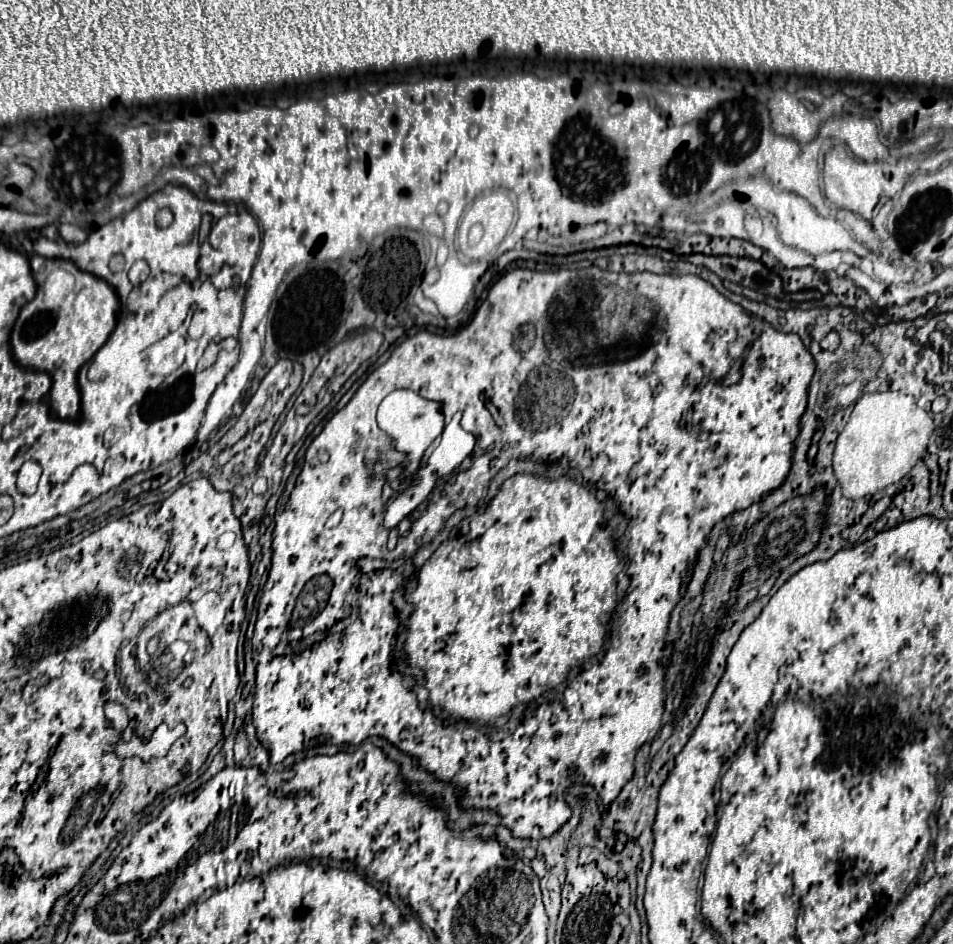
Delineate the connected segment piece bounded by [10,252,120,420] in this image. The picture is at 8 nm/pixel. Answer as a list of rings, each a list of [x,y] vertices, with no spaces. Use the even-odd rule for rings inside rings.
[[[34,252],[28,254],[34,278],[38,282],[38,294],[22,310],[12,328],[10,342],[16,360],[34,370],[48,372],[54,380],[52,384],[52,408],[66,420],[74,420],[80,412],[80,394],[78,394],[78,370],[86,364],[100,346],[108,340],[116,326],[116,314],[120,308],[120,298],[116,290],[102,278],[90,278],[88,272],[78,272],[76,264],[62,258],[44,258]],[[54,270],[66,270],[74,274],[74,300],[62,300],[60,304],[46,304],[44,300],[44,282]]]

